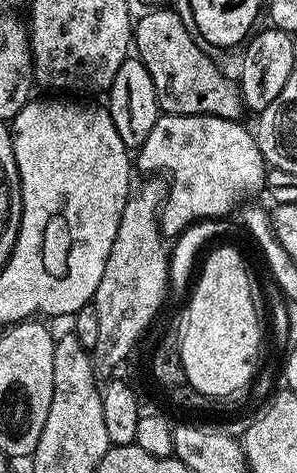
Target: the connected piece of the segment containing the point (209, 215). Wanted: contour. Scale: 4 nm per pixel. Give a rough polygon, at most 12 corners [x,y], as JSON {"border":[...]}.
{"border":[[160,113],[137,150],[202,219],[264,189],[256,135],[216,114]]}

